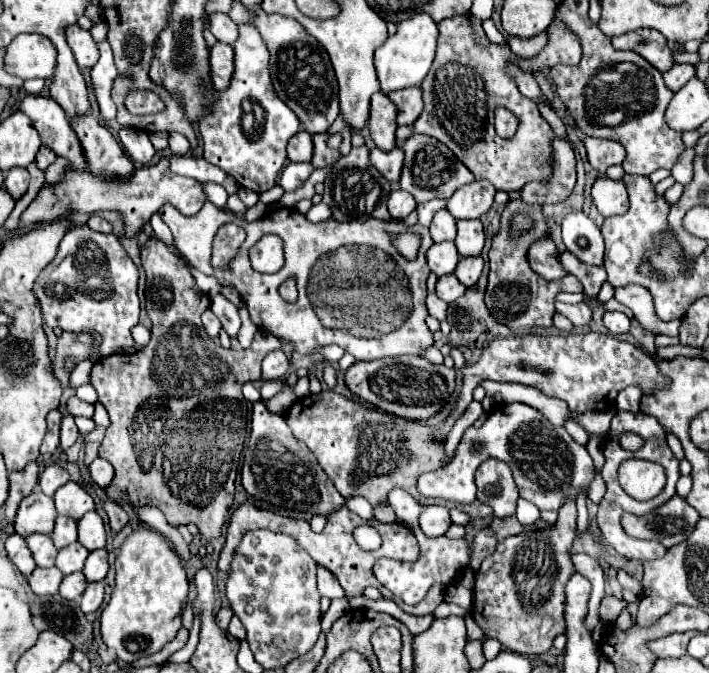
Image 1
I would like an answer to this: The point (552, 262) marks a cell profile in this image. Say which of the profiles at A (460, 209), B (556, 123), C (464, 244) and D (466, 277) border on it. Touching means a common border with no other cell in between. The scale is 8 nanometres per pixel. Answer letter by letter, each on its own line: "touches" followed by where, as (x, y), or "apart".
A: apart
B: apart
C: apart
D: apart

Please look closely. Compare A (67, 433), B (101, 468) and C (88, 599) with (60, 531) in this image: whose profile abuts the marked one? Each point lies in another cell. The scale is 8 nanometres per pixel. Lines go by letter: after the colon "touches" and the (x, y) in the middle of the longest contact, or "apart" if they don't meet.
A: apart
B: apart
C: apart

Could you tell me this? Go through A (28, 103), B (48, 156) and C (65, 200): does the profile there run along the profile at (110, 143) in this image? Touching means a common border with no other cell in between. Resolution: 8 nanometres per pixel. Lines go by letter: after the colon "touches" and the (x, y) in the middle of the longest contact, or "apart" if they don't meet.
A: touches (80, 146)
B: apart
C: touches (109, 177)

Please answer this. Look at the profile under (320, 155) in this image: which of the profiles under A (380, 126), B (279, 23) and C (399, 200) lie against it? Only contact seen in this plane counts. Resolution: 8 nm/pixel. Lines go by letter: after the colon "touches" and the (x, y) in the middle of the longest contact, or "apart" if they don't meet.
A: apart
B: touches (319, 133)
C: apart

